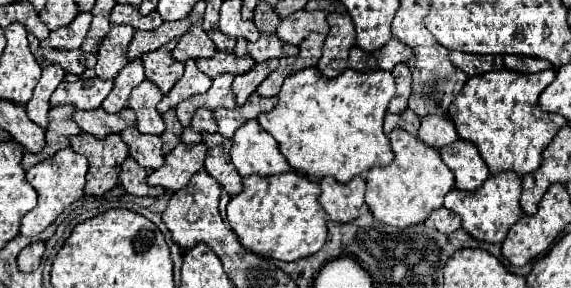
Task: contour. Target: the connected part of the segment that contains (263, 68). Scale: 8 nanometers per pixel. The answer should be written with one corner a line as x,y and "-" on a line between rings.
269,59
265,63
257,63
251,71
237,75
233,81
233,93
237,97
237,105
243,105
247,97
257,89
257,85
279,65
279,59

